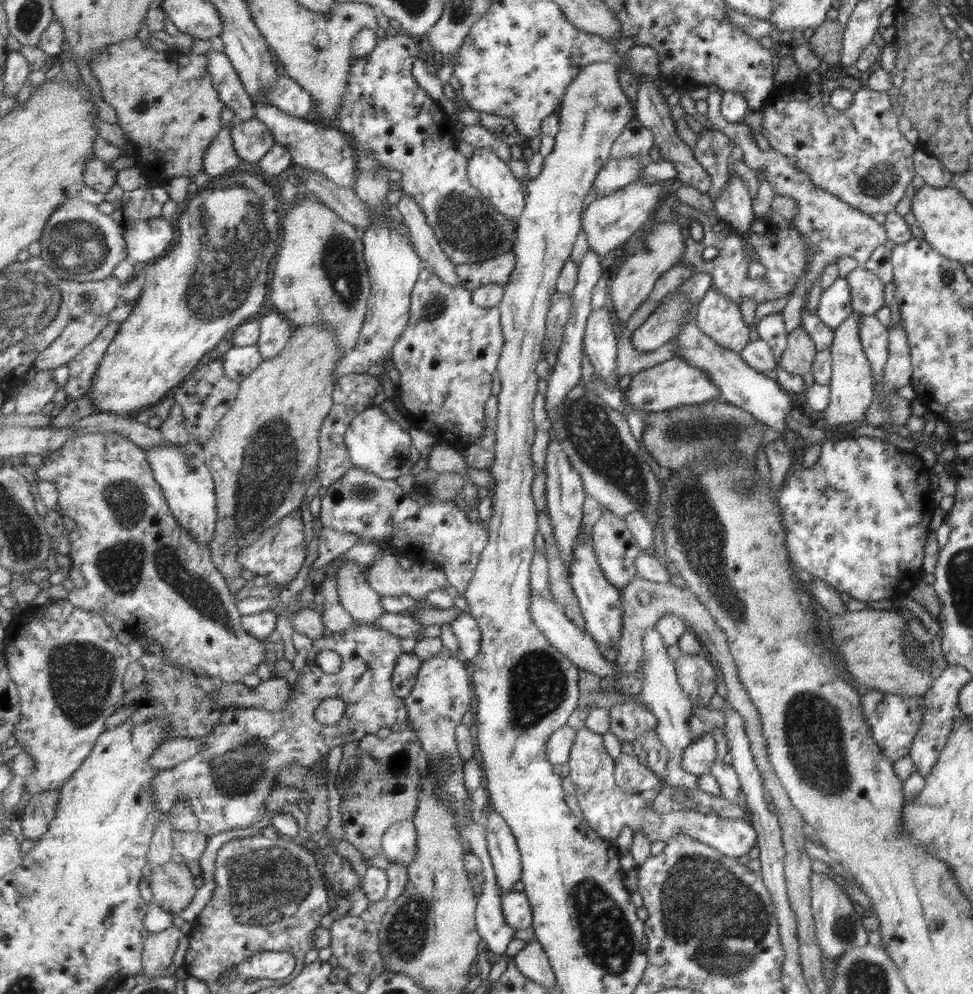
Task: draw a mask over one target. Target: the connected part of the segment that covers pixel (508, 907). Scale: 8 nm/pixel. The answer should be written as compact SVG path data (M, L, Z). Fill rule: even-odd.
M501 889L503 914L509 926L515 930L525 930L533 924L533 911L528 896L521 892Z

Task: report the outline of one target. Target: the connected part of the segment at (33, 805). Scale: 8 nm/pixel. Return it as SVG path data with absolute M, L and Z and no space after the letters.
M43 791L26 798L21 808L24 837L37 842L49 830L57 814L59 798L59 791Z

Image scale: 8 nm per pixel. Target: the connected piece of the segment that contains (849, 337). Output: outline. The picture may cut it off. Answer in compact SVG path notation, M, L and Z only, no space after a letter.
M852 311L839 326L833 329L833 338L829 348L831 356L831 374L828 384L829 402L822 410L823 420L827 429L835 428L838 424L859 422L864 420L864 414L872 401L874 380L870 371L870 364L864 356L859 342L858 312Z

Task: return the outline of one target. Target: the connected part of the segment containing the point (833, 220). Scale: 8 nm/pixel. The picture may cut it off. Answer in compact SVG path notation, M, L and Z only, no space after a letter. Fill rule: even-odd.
M715 91L715 94L709 94L705 98L705 102L708 107L706 114L708 123L714 130L721 132L733 141L733 145L741 150L743 164L754 171L757 168L762 168L764 170L763 175L765 175L774 194L793 198L797 205L797 214L792 216L791 226L795 227L804 238L808 258L806 258L806 265L804 266L804 275L796 282L796 286L789 294L784 308L780 311L785 332L789 334L794 328L800 326L801 309L805 307L809 288L811 288L813 280L822 275L824 266L834 264L838 256L850 256L861 266L869 258L873 249L885 242L886 232L869 215L865 215L855 208L850 208L842 200L812 184L808 179L808 174L796 167L795 157L783 157L769 147L757 146L748 136L750 128L747 125L740 124L740 122L729 123L725 121L719 115L719 92Z

